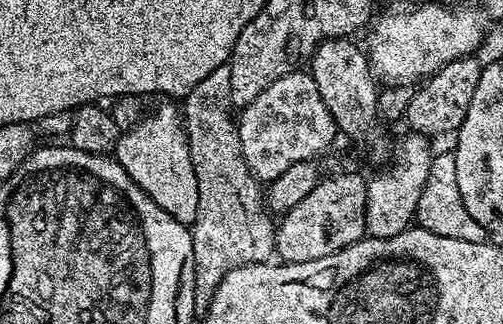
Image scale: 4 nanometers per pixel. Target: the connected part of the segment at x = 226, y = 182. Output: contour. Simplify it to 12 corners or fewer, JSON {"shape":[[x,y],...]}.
{"shape":[[230,68],[182,101],[194,292],[268,262],[276,227],[242,156]]}

